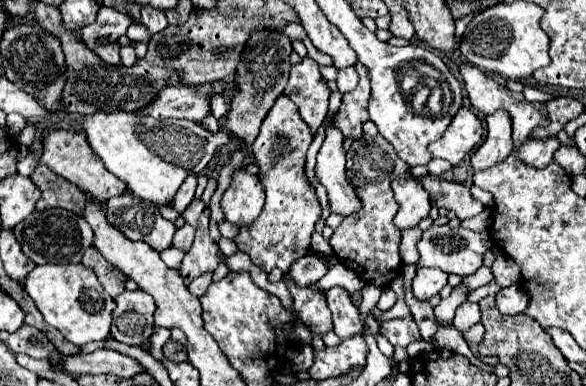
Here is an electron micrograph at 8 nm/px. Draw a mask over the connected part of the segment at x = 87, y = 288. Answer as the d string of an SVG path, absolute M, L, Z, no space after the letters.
M47 264L37 266L25 278L25 290L43 314L45 322L57 328L75 346L105 340L111 330L113 298L103 290L95 272L83 264Z

